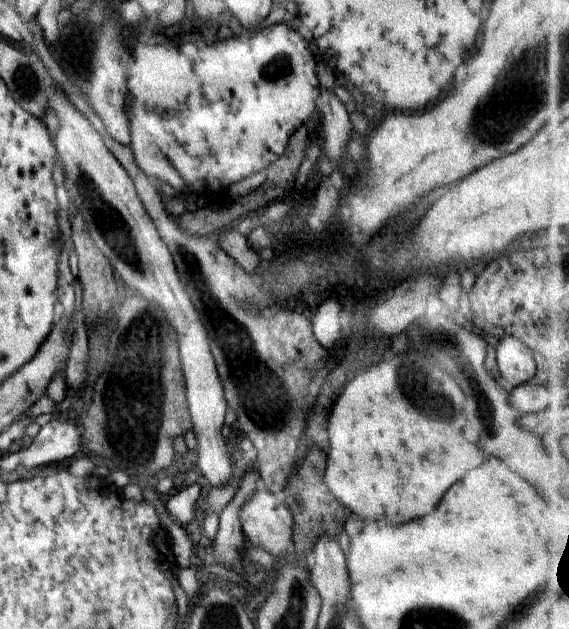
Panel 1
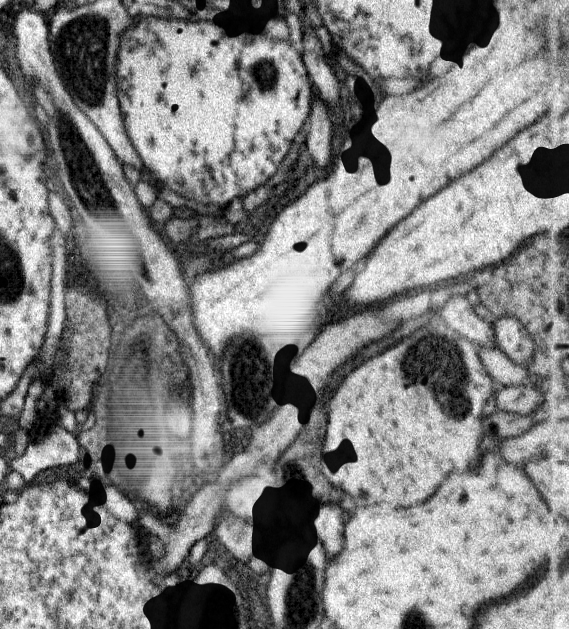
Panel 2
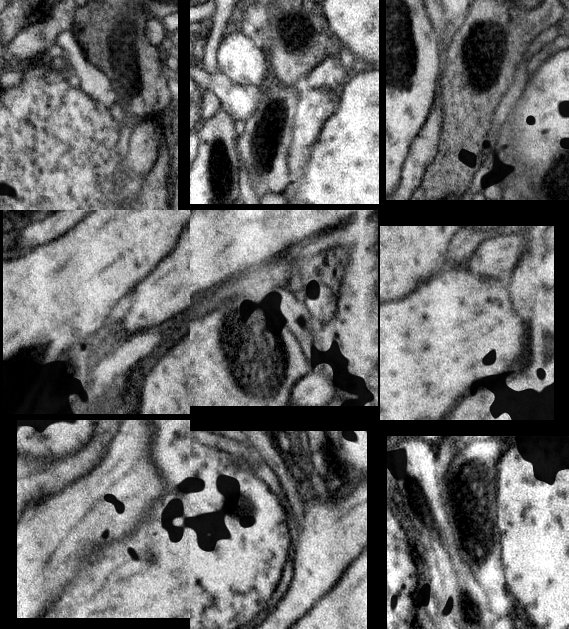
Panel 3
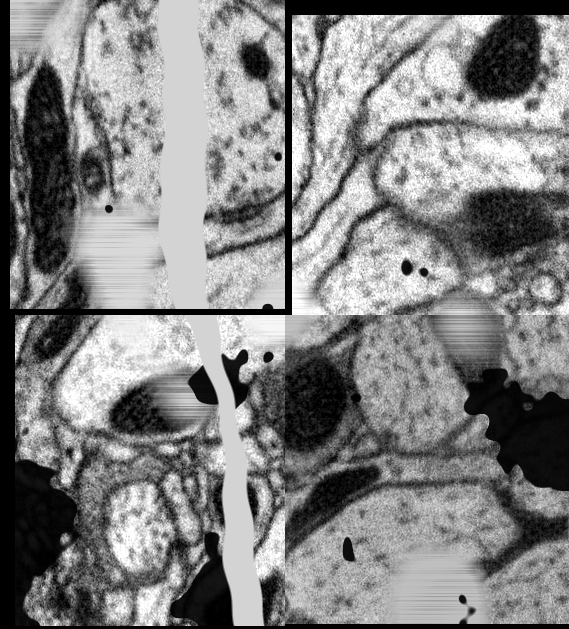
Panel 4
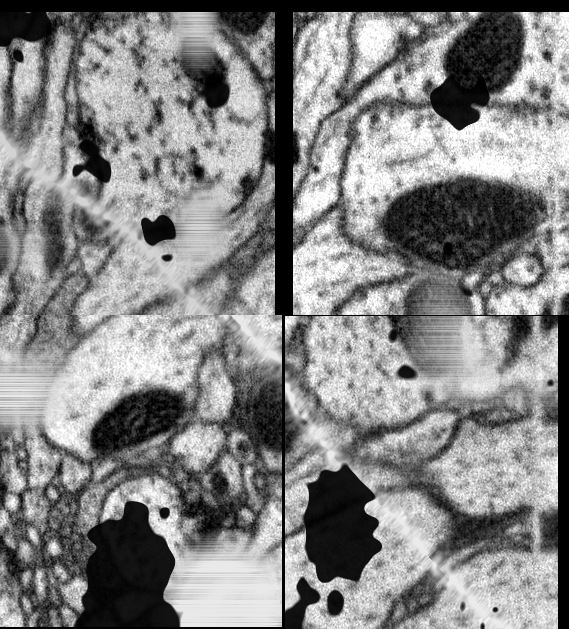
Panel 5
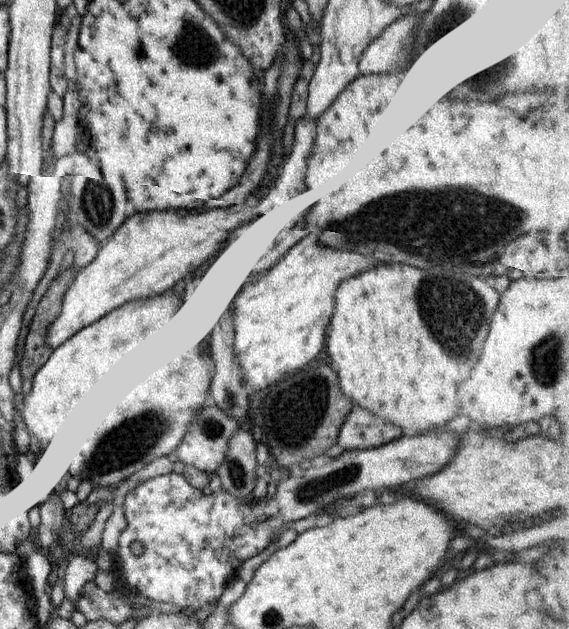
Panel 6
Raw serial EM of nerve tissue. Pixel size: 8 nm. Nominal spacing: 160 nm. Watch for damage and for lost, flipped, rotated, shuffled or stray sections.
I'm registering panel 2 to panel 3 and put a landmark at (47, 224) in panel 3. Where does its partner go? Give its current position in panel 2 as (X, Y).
(234, 230)

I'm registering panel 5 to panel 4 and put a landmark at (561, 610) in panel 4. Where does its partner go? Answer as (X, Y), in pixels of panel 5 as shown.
(524, 614)

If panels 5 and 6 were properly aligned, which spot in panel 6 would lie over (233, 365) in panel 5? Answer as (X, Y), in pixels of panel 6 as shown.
(251, 375)

